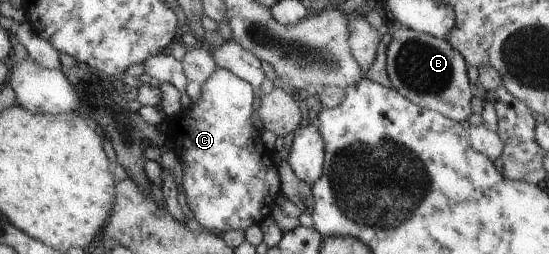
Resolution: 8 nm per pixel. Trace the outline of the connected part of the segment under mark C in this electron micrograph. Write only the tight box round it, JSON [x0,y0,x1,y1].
[166,68,281,235]

